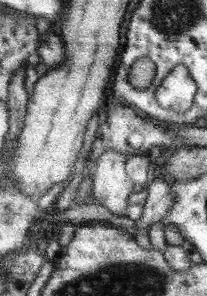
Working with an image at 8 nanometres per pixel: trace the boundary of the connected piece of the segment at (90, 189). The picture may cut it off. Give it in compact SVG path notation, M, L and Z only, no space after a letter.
M121 104L119 107L114 107L112 110L107 110L107 117L105 121L100 124L99 134L96 135L93 149L91 150L89 156L88 168L89 175L82 180L77 188L77 197L78 200L82 200L84 203L92 202L94 199L94 173L98 159L106 153L106 151L116 151L126 157L130 158L134 155L136 156L145 156L151 149L154 147L160 148L162 145L168 144L168 146L184 147L184 143L177 138L177 136L171 136L169 132L163 130L162 127L156 125L156 121L149 120L144 121L144 118L141 118L136 114L132 106L126 104Z

